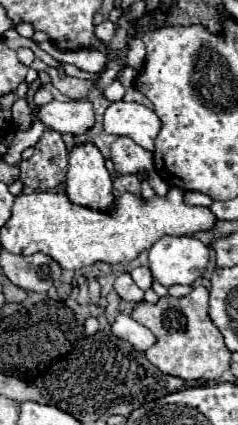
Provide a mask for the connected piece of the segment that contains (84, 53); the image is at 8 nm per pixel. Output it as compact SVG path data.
M42 42L42 50L46 50L48 54L52 54L58 62L66 62L66 64L74 64L80 70L86 72L100 72L106 64L106 56L108 50L78 50L78 52L62 52L58 48L54 48L50 42Z

